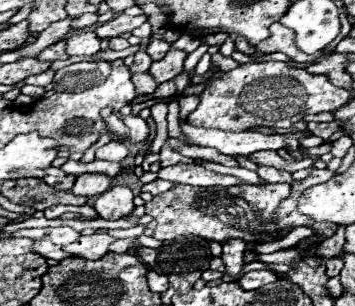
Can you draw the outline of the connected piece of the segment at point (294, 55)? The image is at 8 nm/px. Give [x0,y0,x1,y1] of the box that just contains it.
[257,23,333,63]

